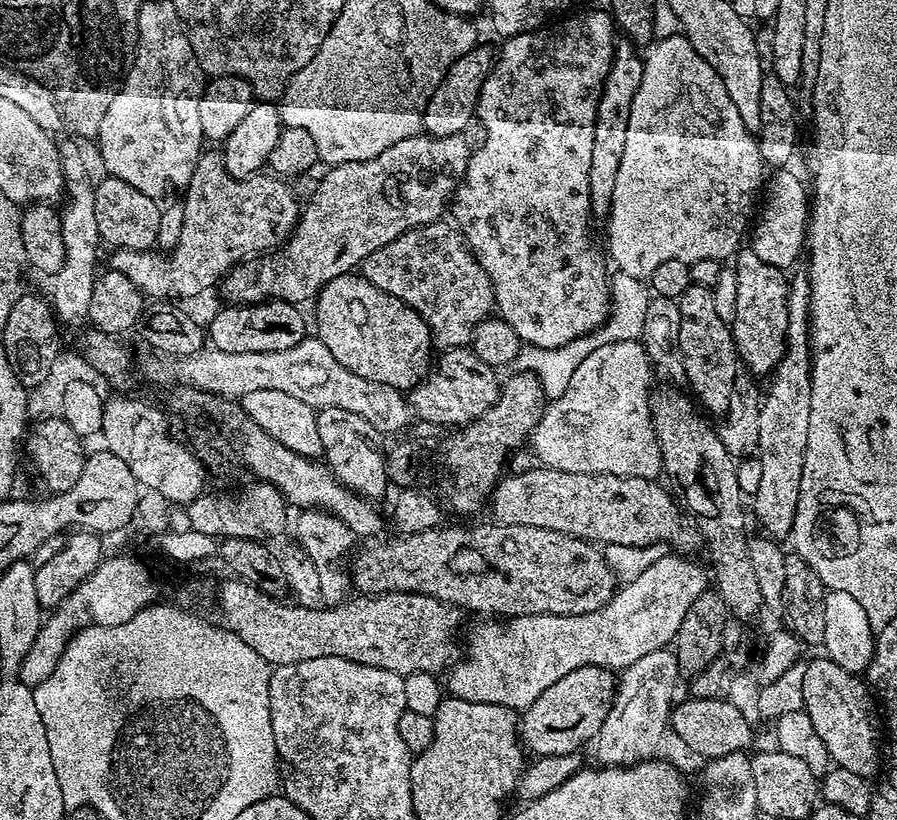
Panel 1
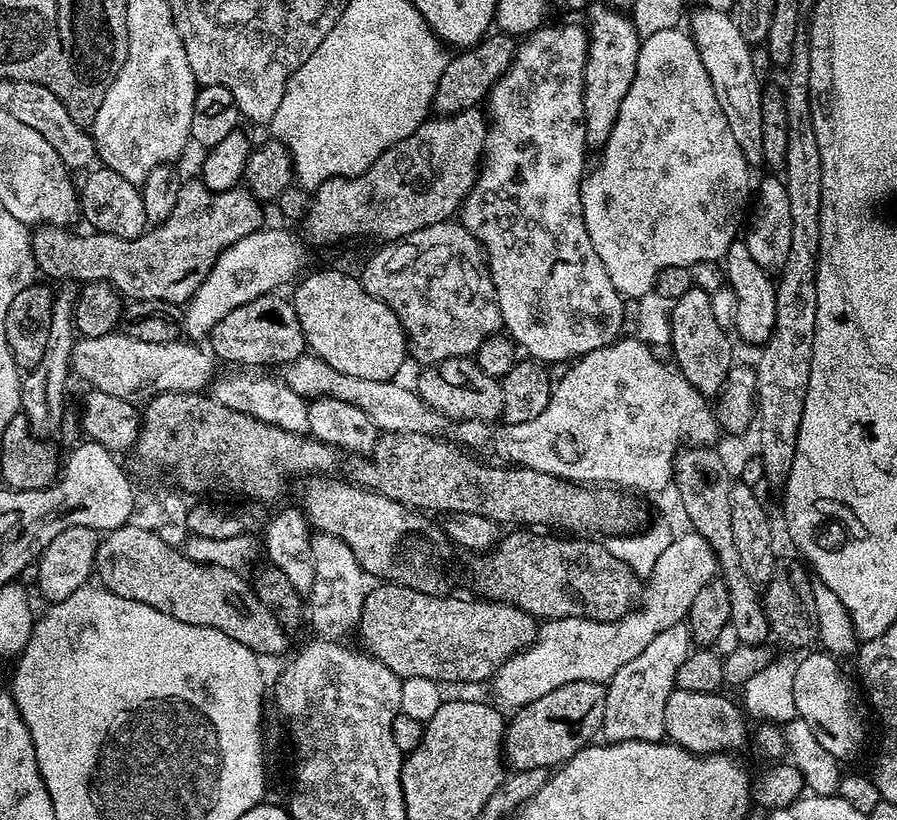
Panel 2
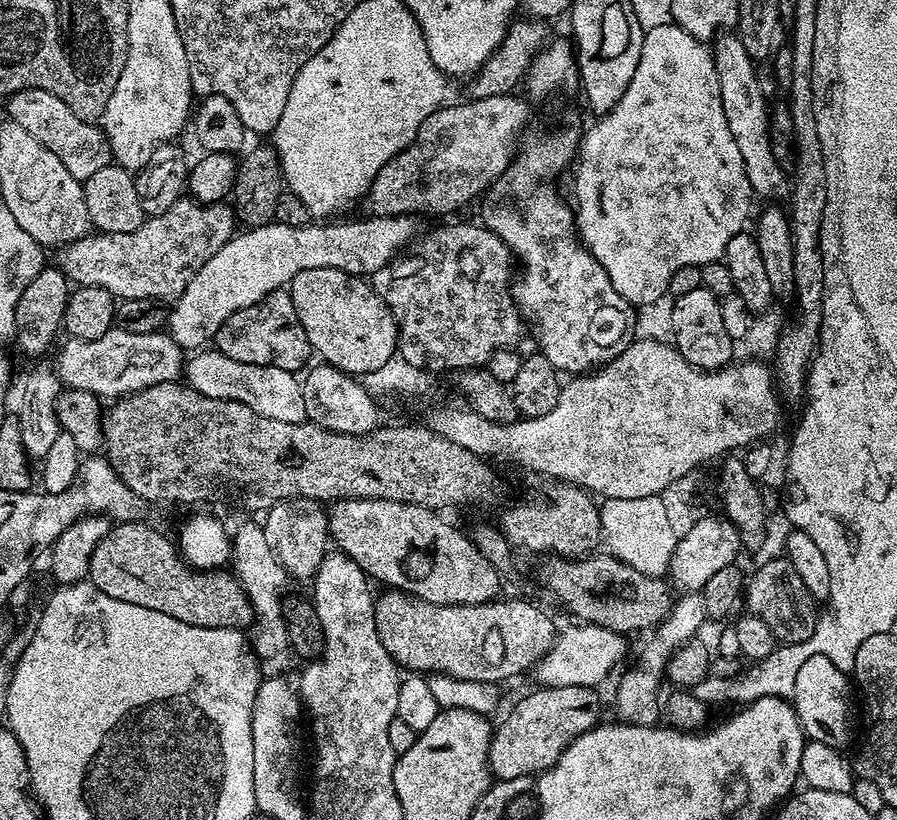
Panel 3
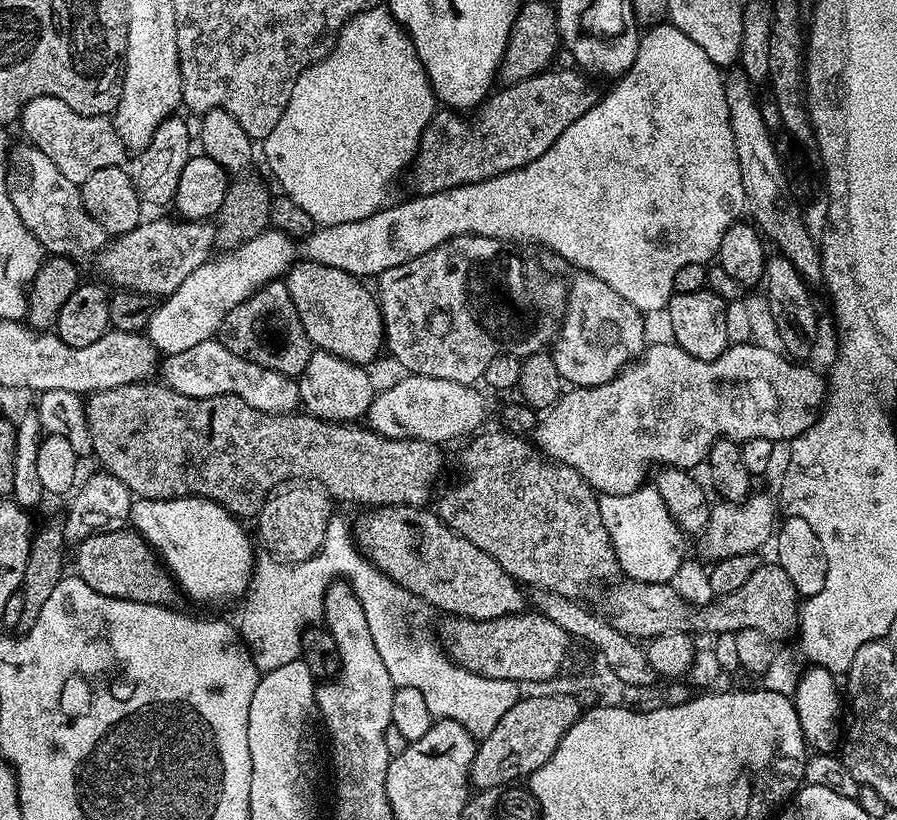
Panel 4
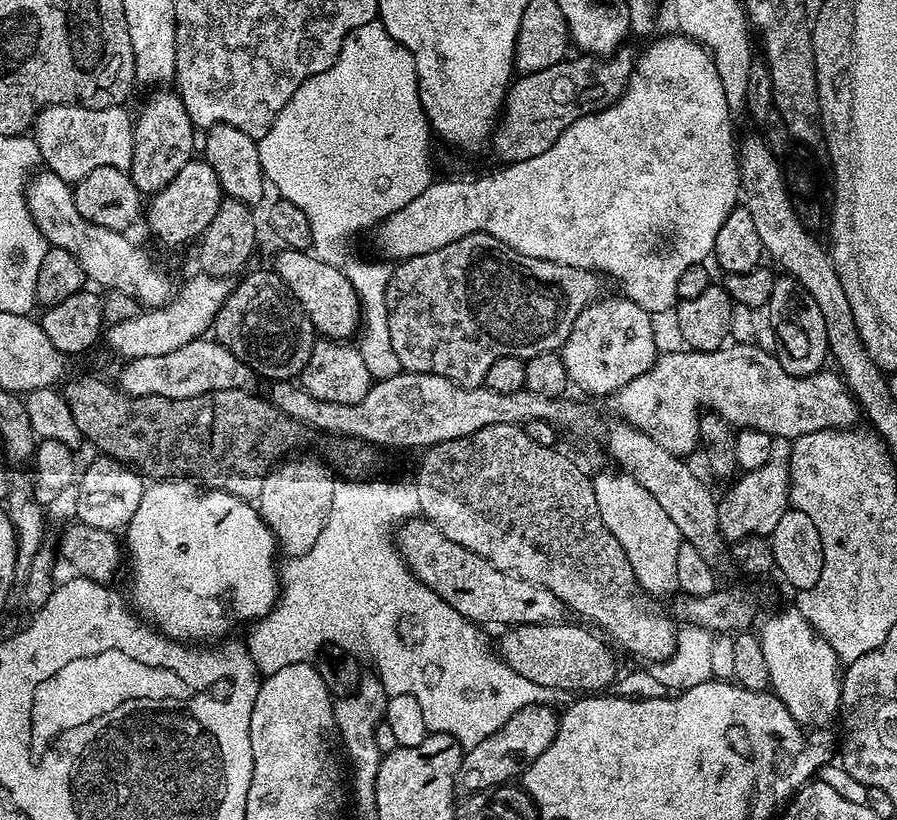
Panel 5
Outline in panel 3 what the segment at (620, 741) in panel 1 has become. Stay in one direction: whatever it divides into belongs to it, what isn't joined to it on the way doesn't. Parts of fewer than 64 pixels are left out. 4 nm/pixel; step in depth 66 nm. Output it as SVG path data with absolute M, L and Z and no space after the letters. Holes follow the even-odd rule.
M703 591L685 592L673 603L671 612L665 620L657 624L652 636L644 644L636 665L625 674L616 688L617 721L626 724L656 724L662 716L662 694L660 696L660 680L665 679L668 658L673 650L682 647L687 640L693 639L696 632L709 619L706 614Z

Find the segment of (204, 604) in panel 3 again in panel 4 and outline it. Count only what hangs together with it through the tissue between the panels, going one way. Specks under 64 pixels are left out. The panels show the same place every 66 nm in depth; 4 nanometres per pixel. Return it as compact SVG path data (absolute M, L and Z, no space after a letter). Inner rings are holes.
M127 527L119 528L113 532L95 532L90 538L86 538L81 544L75 545L76 568L75 575L90 586L98 594L106 594L110 598L119 600L133 600L143 604L163 604L165 606L175 605L178 597L178 585L172 578L172 573L164 567L159 556L153 548L145 542L144 537L135 530L129 530Z

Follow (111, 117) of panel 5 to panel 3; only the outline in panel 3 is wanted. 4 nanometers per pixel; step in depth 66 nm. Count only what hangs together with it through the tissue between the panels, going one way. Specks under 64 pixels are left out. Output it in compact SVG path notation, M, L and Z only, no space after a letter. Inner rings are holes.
M27 88L21 92L14 92L7 97L7 119L18 122L24 130L34 134L44 146L54 150L58 158L62 158L62 166L74 174L74 178L81 182L90 178L90 174L98 174L107 164L113 163L112 147L104 135L103 127L97 126L91 120L78 118L62 98L50 94L50 90Z

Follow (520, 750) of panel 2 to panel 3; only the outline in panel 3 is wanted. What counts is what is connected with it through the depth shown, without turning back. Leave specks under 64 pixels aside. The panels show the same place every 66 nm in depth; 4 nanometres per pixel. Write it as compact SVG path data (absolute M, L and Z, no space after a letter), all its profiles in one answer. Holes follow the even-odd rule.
M537 687L535 691L529 696L522 697L509 710L508 717L501 724L495 725L488 762L496 780L535 777L554 767L560 755L566 750L566 746L570 746L574 738L596 727L601 719L600 700L596 697L595 687Z

